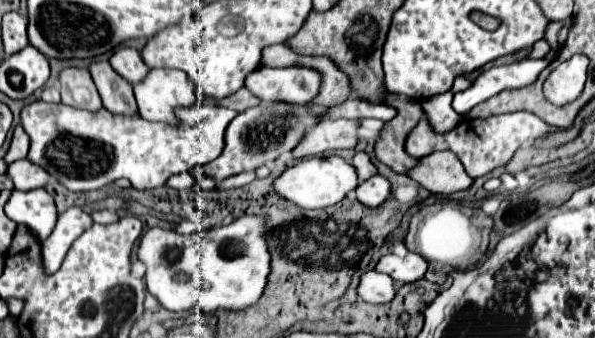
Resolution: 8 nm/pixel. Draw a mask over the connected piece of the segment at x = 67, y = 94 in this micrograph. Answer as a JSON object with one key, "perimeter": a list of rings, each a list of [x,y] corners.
{"perimeter":[[[65,68],[59,72],[59,84],[61,84],[61,102],[71,104],[77,108],[87,110],[99,110],[101,98],[99,92],[89,76],[89,70],[85,68]]]}

